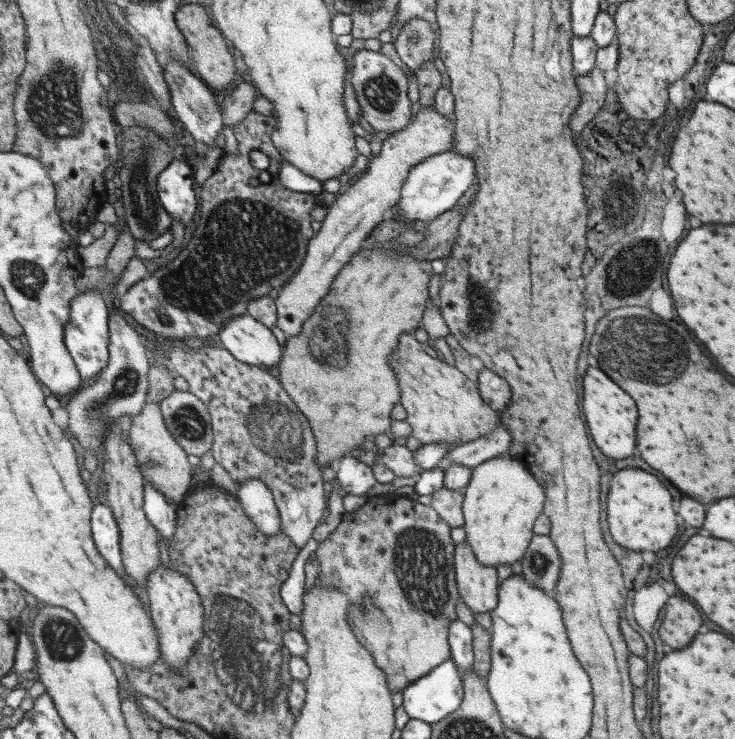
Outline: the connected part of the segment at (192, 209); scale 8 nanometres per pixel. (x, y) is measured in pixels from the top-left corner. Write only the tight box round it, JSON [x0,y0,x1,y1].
[158,159,199,227]

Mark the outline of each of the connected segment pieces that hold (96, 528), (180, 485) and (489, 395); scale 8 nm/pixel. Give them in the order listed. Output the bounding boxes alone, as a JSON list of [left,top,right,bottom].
[[92,503,124,571],[130,403,191,504],[478,367,513,410]]

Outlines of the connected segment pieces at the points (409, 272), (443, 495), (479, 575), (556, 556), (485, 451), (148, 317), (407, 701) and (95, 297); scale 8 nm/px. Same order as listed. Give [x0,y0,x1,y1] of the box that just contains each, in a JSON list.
[[276,244,433,467],[429,487,465,528],[456,540,500,614],[522,535,562,597],[436,424,516,472],[121,110,319,340],[403,658,465,722],[65,289,110,381]]

